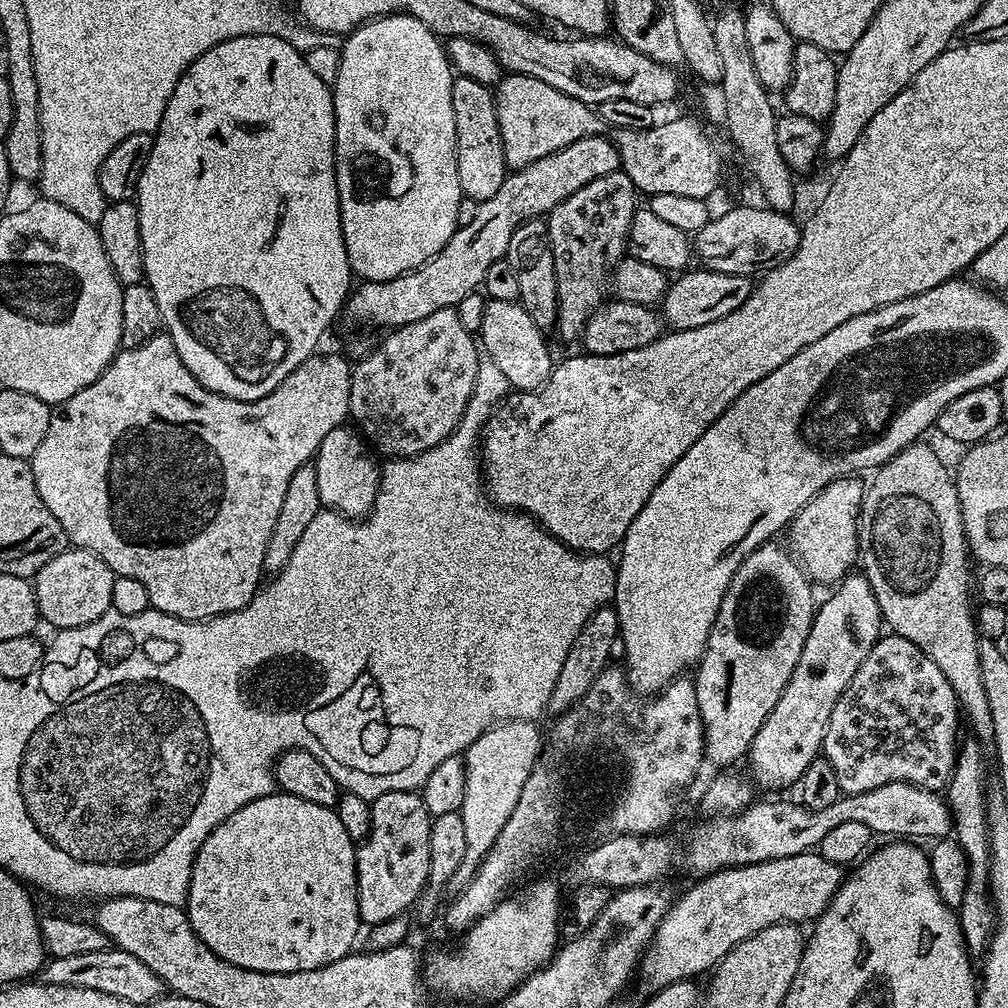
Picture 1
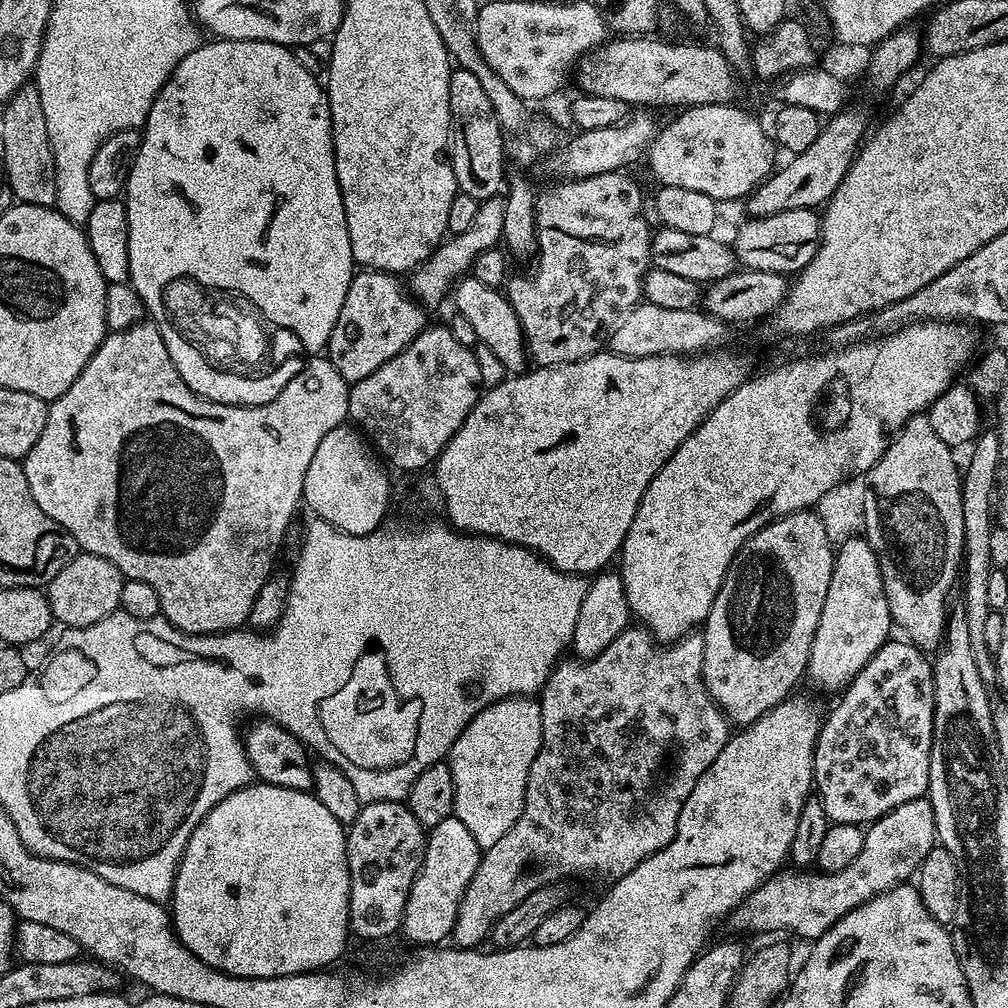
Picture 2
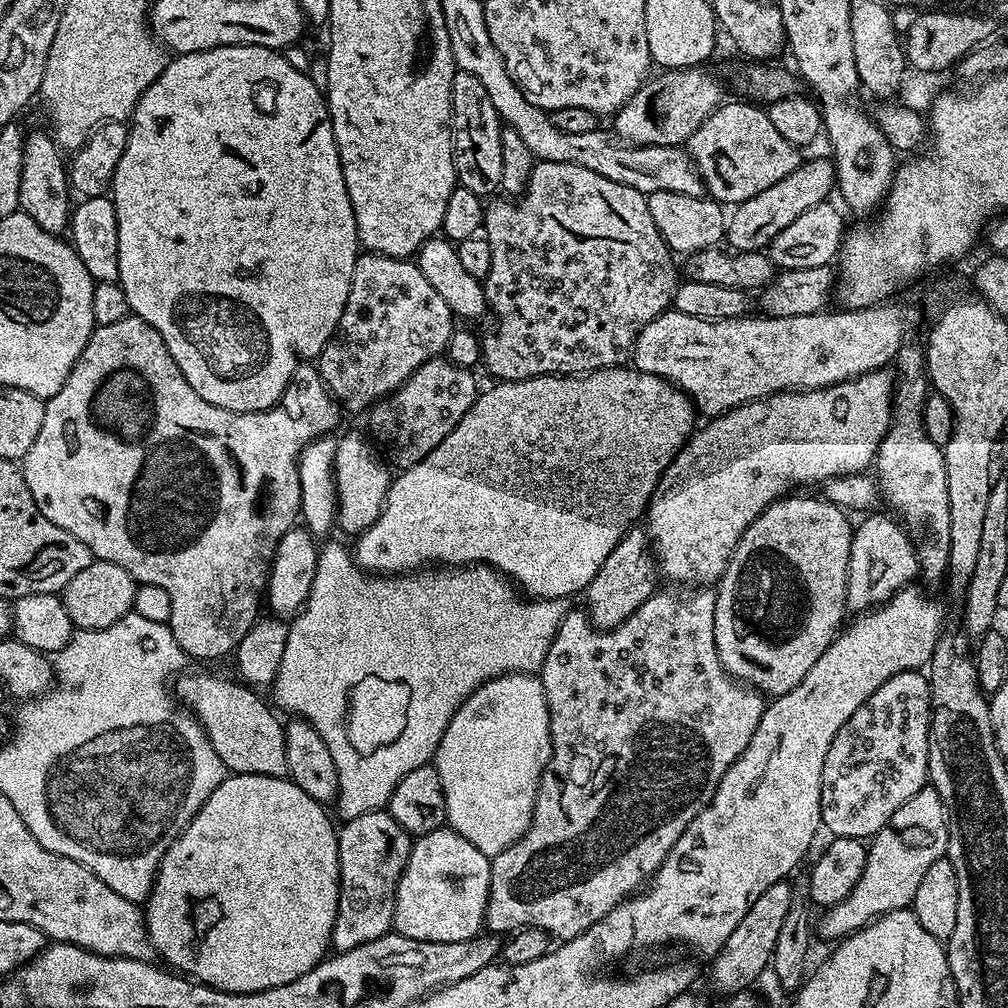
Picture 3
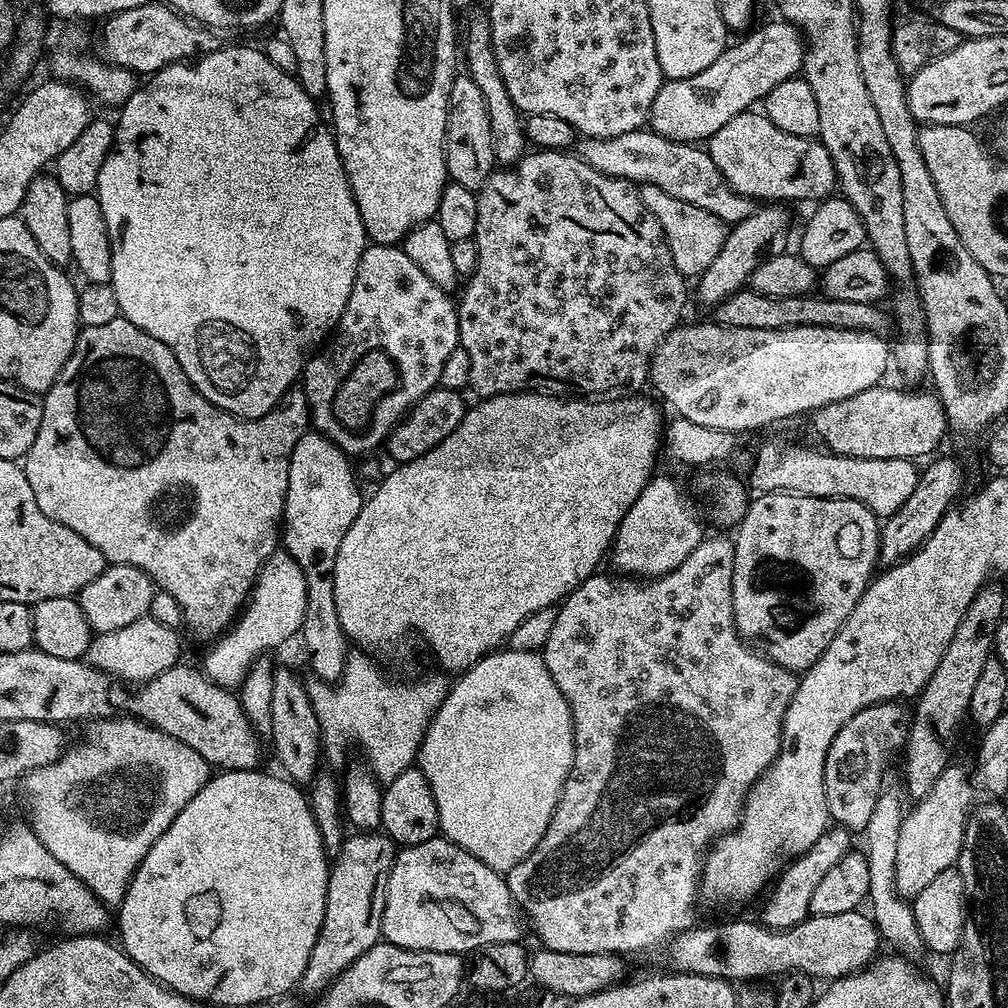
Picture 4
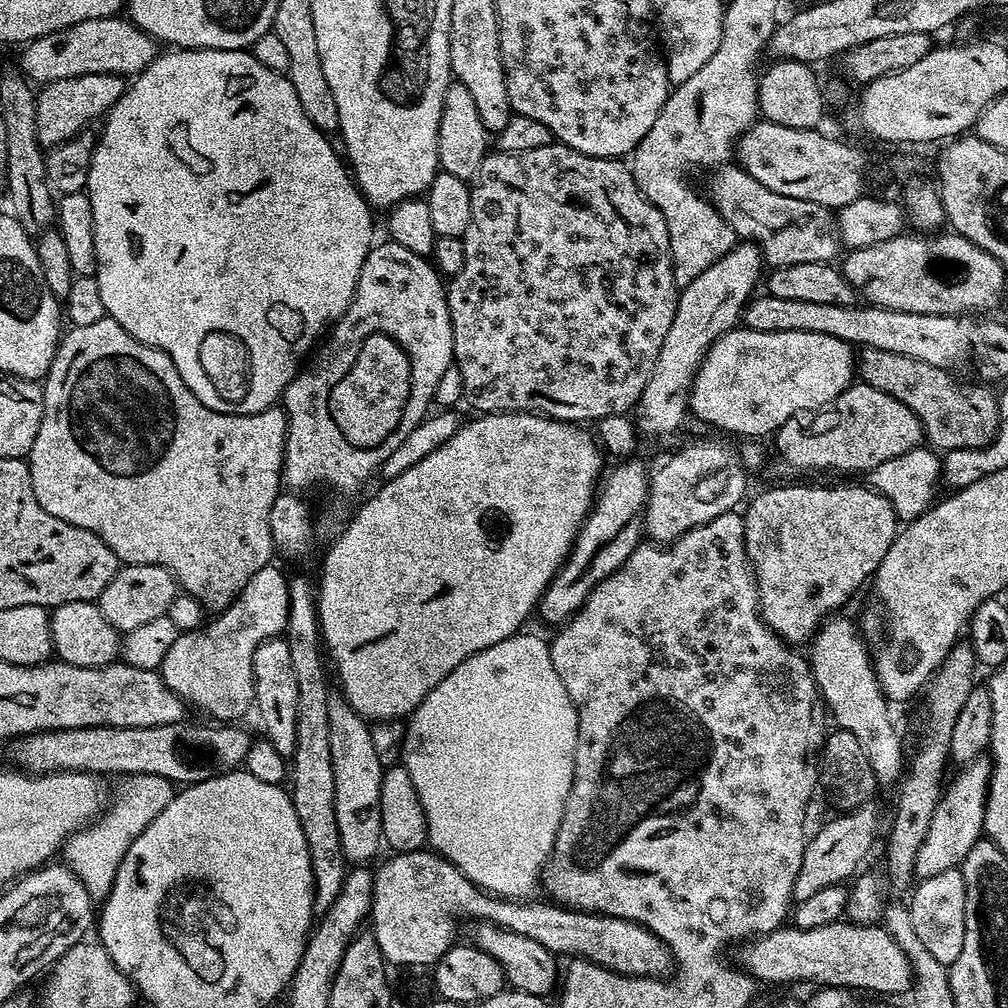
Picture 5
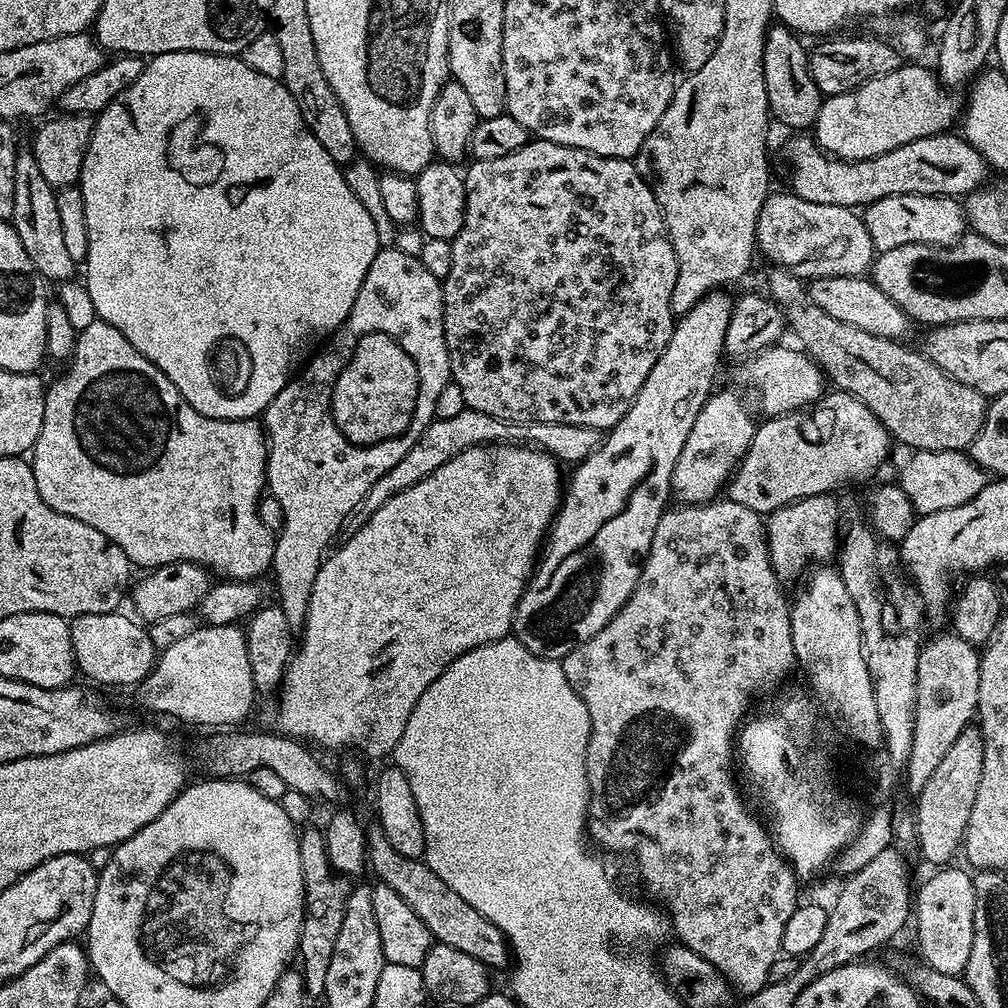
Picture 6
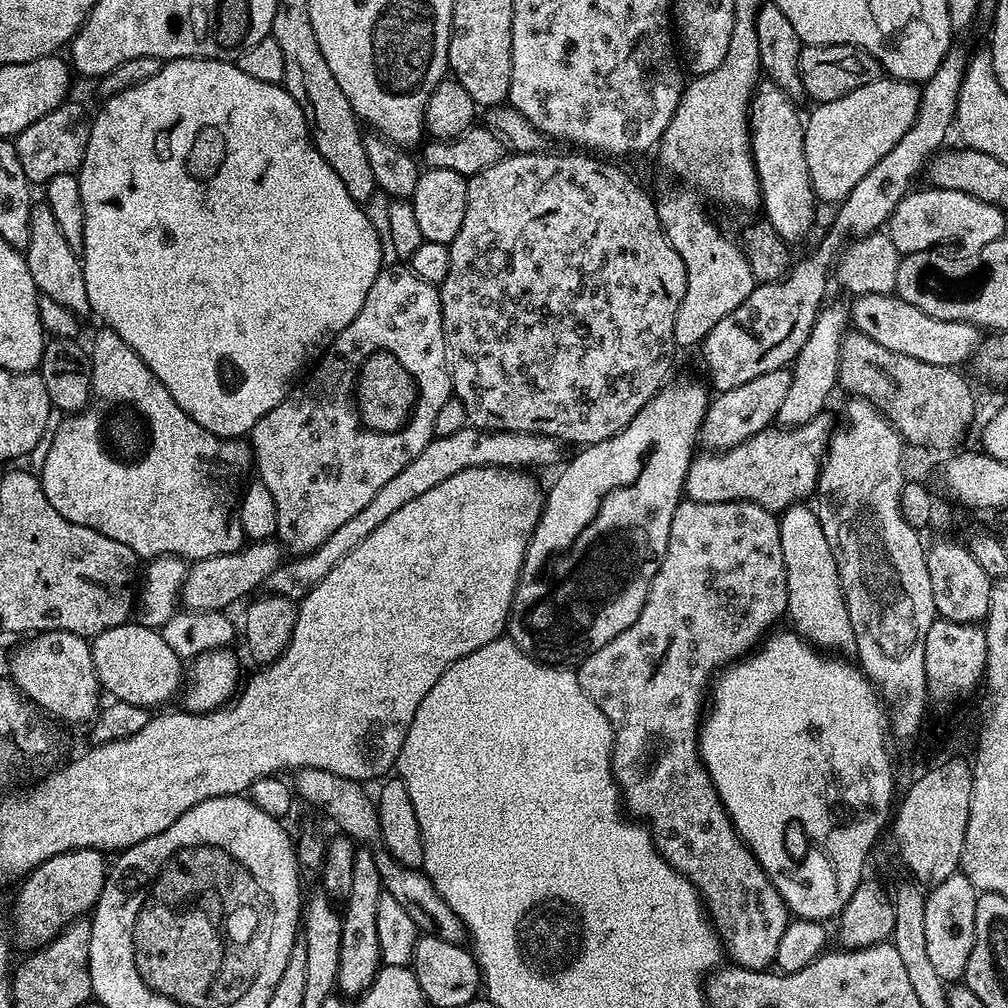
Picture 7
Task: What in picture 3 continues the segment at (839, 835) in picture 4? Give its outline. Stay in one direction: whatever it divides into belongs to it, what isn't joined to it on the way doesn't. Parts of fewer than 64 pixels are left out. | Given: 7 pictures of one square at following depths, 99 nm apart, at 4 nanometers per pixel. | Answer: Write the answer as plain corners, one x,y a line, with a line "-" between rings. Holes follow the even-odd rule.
787,879
779,880
750,910
746,910
746,918
734,926
734,934
726,938
726,942
719,952
711,957
712,960
712,984
720,992
733,994
746,992
753,987
751,985
763,974
764,968
769,967
774,944
778,942
778,932
782,930
782,922
789,913
791,900
791,886

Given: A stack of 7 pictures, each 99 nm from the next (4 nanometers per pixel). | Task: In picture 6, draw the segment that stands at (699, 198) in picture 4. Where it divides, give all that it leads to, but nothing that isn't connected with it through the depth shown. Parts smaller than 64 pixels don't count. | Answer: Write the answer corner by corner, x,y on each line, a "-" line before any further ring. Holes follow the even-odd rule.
773,191
766,198
756,223
756,247
777,268
789,268
811,282
818,276
859,276
872,267
874,249
863,219
846,206
806,202
791,191

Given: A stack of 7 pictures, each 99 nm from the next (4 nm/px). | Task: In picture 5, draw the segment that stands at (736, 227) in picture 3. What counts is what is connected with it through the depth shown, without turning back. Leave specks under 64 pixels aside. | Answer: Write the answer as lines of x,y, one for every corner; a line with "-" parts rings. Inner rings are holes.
738,242
714,266
710,266
702,274
698,274
698,278
694,278
694,282
679,289
674,310
674,322
670,322
670,330
666,330
666,342
662,342
656,370
653,372
650,382
646,382
646,390
642,390
640,395
638,428
643,435
645,432
648,436
668,436
683,426
684,415
687,417
690,412
692,383
702,362
708,357
710,346
715,340
722,338
722,334
726,334
741,323
744,307
748,305
749,300
753,299
754,293
757,291
757,289
755,290
756,283
759,280
761,283
765,272
764,255
760,253
760,248
751,242

